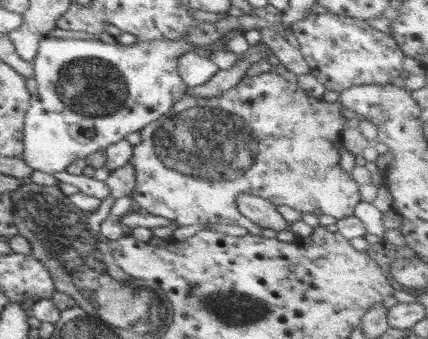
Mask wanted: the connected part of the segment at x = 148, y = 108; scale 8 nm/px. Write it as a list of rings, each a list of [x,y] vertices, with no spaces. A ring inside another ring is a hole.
[[[42,35],[39,39],[39,48],[33,61],[33,70],[38,89],[36,94],[30,97],[30,108],[26,112],[23,128],[24,152],[22,159],[32,171],[41,171],[50,175],[65,171],[74,161],[85,160],[86,156],[92,155],[98,151],[106,150],[110,145],[125,140],[125,137],[134,132],[140,132],[146,125],[152,124],[162,115],[166,115],[172,110],[172,107],[182,100],[186,91],[185,81],[179,76],[177,65],[181,55],[192,52],[192,45],[189,41],[182,40],[138,40],[132,45],[113,45],[102,42],[101,40],[86,39],[62,39],[54,36]]]

